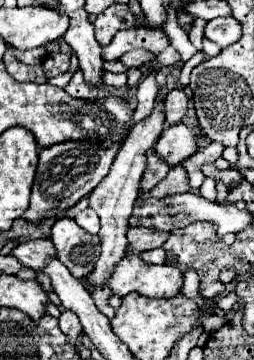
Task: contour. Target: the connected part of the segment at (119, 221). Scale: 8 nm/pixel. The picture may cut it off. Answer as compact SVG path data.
M162 72L156 74L158 78L158 86L160 86L160 94L158 94L158 102L152 110L152 114L138 122L130 132L128 138L124 140L124 144L120 146L114 164L110 166L108 176L104 178L104 182L100 182L100 186L96 186L96 190L92 190L92 194L88 194L88 206L92 210L96 210L96 214L100 216L102 228L98 232L100 240L102 240L102 254L100 260L96 262L96 268L92 270L92 274L88 274L88 282L92 286L102 286L106 284L106 280L110 278L110 272L114 270L116 262L120 262L126 254L128 248L128 240L126 240L126 230L128 230L128 216L132 214L134 202L138 198L140 192L140 178L146 166L146 150L152 148L160 136L160 132L164 130L164 94L166 94L166 76Z

